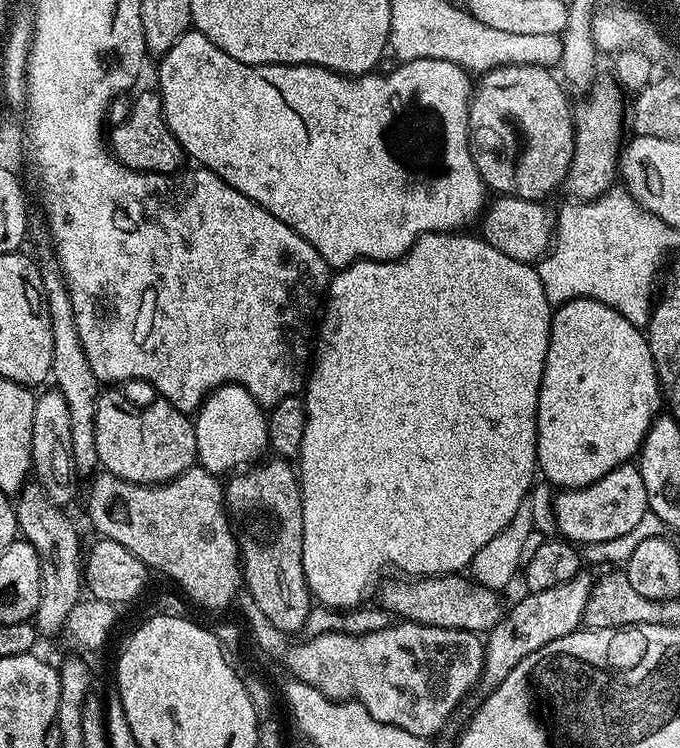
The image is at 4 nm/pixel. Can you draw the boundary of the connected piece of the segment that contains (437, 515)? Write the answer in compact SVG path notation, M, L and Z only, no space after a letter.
M454 231L454 232L427 232L427 233L426 233L426 235L424 235L424 236L419 236L419 237L418 237L418 238L417 238L417 239L416 239L416 240L415 240L415 241L414 241L414 243L413 243L413 244L412 244L412 249L410 249L410 250L409 250L409 252L407 252L407 254L405 254L405 256L402 256L402 257L400 257L400 259L398 259L398 260L357 260L357 261L356 261L356 263L354 263L354 264L350 264L350 265L348 265L348 267L347 267L347 268L342 268L342 269L339 269L339 271L337 271L337 272L336 272L336 273L335 273L335 275L333 275L333 276L332 276L332 277L331 277L331 279L329 279L329 281L328 281L328 283L327 283L327 285L326 285L326 299L325 299L325 300L324 300L324 301L323 301L323 304L322 304L322 316L323 316L323 312L324 312L324 321L322 321L322 322L321 322L321 324L320 324L320 337L318 337L318 338L317 338L317 340L316 340L316 337L315 337L315 340L314 340L314 359L313 359L313 360L312 360L312 361L311 361L311 364L310 364L310 371L309 371L309 372L308 372L308 373L307 373L307 376L306 376L306 383L305 383L305 385L304 385L304 387L303 387L303 389L302 389L302 399L303 399L303 402L304 402L304 409L305 409L305 410L306 410L306 430L305 430L305 431L304 431L304 433L303 433L303 434L302 434L302 446L301 446L301 447L300 447L300 455L299 455L299 457L298 457L298 463L300 463L300 466L299 466L299 464L298 464L298 479L299 479L299 487L300 487L300 496L301 496L301 512L302 512L302 566L303 566L303 567L304 567L304 573L305 573L305 574L306 574L306 582L307 582L307 583L308 583L308 590L309 590L309 592L311 592L311 593L312 593L312 595L313 595L313 597L315 597L315 599L316 599L316 600L317 600L317 601L319 601L319 603L320 603L320 604L321 604L321 605L323 605L323 607L325 607L325 608L327 608L327 609L329 609L329 610L335 610L335 608L340 608L340 609L339 609L339 610L356 610L356 609L359 609L359 608L360 608L360 607L361 607L361 605L363 605L363 604L360 604L360 603L362 603L362 602L363 602L363 600L364 600L364 599L366 599L366 598L367 598L367 596L368 596L368 595L370 595L370 594L371 594L371 592L372 592L372 587L374 587L374 588L373 588L373 592L374 592L374 589L375 589L375 588L376 588L376 587L377 587L377 584L378 584L378 581L379 581L379 580L380 580L380 579L381 579L381 576L380 576L380 571L382 571L382 570L383 570L383 568L384 568L384 567L386 567L386 566L387 566L387 564L393 564L393 566L394 566L394 567L396 567L396 568L401 568L401 570L402 570L402 571L404 571L404 572L401 572L401 573L403 573L403 575L404 575L404 576L405 576L405 577L408 577L408 578L419 578L419 577L422 577L422 576L450 576L450 575L453 575L453 574L460 574L460 573L463 573L463 572L464 572L464 571L465 571L465 569L467 569L467 568L468 568L468 567L469 567L469 565L471 565L471 562L472 562L472 559L473 559L473 558L474 558L474 554L478 554L478 550L482 550L482 546L486 546L486 542L490 542L490 538L494 538L494 534L498 534L498 530L502 530L502 529L503 529L503 528L504 528L504 527L505 527L505 526L506 526L506 522L510 522L510 518L514 518L514 514L518 514L518 510L519 510L519 509L520 509L520 508L521 508L521 507L522 507L522 505L523 505L523 504L525 504L525 502L526 502L526 497L527 497L527 496L524 496L524 495L526 495L526 494L527 494L527 492L528 492L528 491L530 491L530 490L531 490L531 488L532 488L532 479L534 479L534 478L535 478L535 476L538 476L538 465L537 465L537 462L536 462L536 411L537 411L537 410L538 410L538 394L539 394L539 393L540 393L540 383L541 383L541 382L542 382L542 374L543 374L543 373L544 373L544 363L545 363L545 362L546 362L546 354L547 354L547 353L548 353L548 343L549 343L549 342L550 342L550 330L551 330L551 329L552 329L552 314L553 314L553 311L554 311L554 308L553 308L553 305L551 305L551 304L549 304L549 302L548 302L548 299L547 299L547 298L546 298L546 290L542 290L542 282L541 282L541 281L540 281L540 279L539 279L539 278L538 278L538 274L537 274L537 273L536 273L536 269L535 269L535 267L533 267L533 265L532 265L532 264L523 264L523 263L522 263L522 262L518 262L518 261L517 261L517 260L515 260L515 259L514 259L514 258L506 258L506 254L502 254L502 250L494 250L494 246L490 246L490 245L489 245L489 244L487 244L487 242L486 242L486 241L485 241L485 240L484 240L484 239L482 239L482 238L481 238L481 237L480 237L480 236L479 236L479 235L476 235L476 236L464 236L464 235L468 235L468 234L461 234L461 233L460 233L460 232L459 232L459 231Z

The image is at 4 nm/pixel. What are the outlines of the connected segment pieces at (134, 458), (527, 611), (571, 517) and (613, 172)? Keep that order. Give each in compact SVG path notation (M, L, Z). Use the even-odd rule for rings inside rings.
M112 392L98 397L94 414L94 446L103 471L131 484L164 484L197 463L196 425L185 413L163 398L139 408Z
M581 570L570 582L562 582L562 586L554 586L550 590L528 592L513 606L501 615L499 622L484 640L484 675L482 684L485 689L497 688L534 650L542 650L550 642L558 638L566 638L566 634L577 631L584 623L586 602L592 593L594 576L588 570Z
M632 462L618 465L610 470L610 474L598 478L593 484L581 488L566 488L555 494L557 496L552 504L552 516L560 531L557 533L577 546L619 538L633 530L642 516L649 512L646 482L642 482L640 469Z
M615 79L599 80L591 85L588 101L574 108L574 150L566 181L566 189L573 201L593 200L613 187L618 176L622 151L620 120L622 124L626 116L626 96Z

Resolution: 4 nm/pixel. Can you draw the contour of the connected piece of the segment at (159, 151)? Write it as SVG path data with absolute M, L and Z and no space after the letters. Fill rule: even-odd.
M139 92L135 93L137 96L132 100L130 114L122 123L111 129L110 151L118 163L125 164L136 172L179 173L186 163L184 147L178 142L178 138L174 138L167 122L164 121L157 93Z

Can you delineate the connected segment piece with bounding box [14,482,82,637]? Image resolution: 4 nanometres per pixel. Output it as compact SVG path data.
M35 482L25 483L14 500L16 527L19 535L34 546L40 563L40 597L34 617L36 631L41 637L63 633L70 610L82 599L82 548L80 536L61 505L52 503Z

